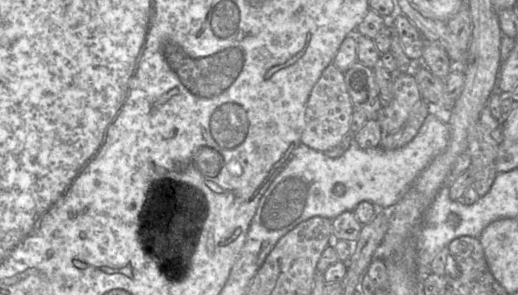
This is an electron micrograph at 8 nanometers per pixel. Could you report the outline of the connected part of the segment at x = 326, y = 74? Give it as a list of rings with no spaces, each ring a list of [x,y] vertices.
[[[331,63],[323,70],[310,92],[301,142],[321,152],[340,146],[341,140],[350,131],[352,113],[353,104],[346,88],[344,73]]]

